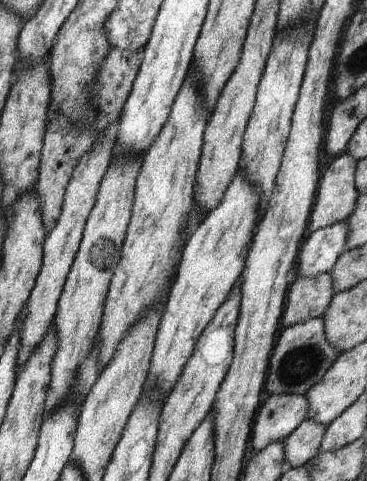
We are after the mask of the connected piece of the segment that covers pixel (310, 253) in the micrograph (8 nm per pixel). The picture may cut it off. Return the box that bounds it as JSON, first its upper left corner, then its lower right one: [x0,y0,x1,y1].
[296,221,348,278]

